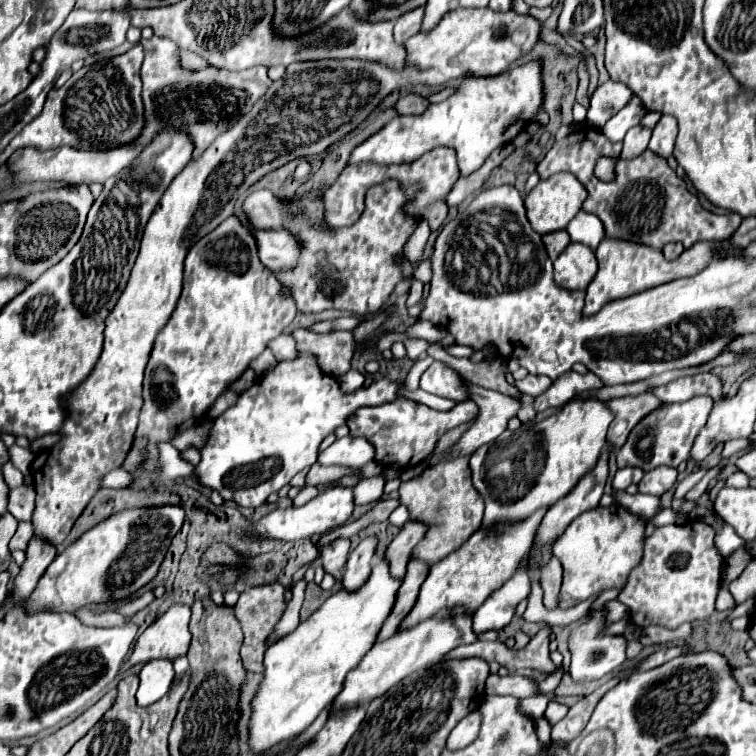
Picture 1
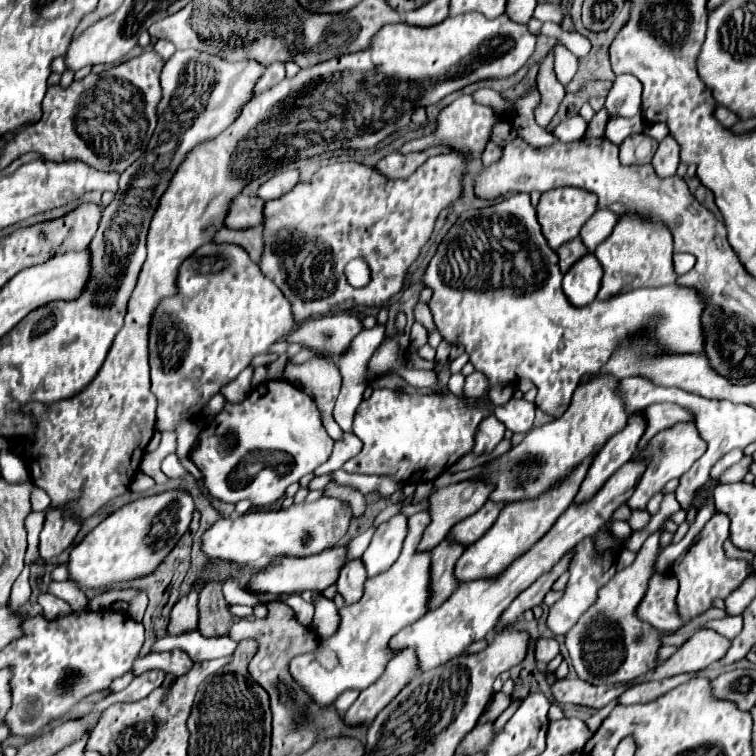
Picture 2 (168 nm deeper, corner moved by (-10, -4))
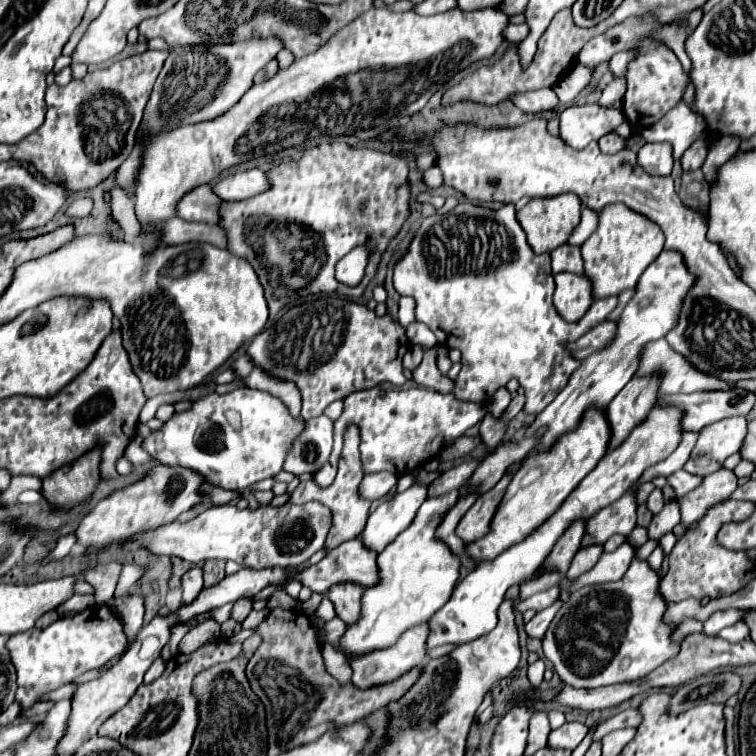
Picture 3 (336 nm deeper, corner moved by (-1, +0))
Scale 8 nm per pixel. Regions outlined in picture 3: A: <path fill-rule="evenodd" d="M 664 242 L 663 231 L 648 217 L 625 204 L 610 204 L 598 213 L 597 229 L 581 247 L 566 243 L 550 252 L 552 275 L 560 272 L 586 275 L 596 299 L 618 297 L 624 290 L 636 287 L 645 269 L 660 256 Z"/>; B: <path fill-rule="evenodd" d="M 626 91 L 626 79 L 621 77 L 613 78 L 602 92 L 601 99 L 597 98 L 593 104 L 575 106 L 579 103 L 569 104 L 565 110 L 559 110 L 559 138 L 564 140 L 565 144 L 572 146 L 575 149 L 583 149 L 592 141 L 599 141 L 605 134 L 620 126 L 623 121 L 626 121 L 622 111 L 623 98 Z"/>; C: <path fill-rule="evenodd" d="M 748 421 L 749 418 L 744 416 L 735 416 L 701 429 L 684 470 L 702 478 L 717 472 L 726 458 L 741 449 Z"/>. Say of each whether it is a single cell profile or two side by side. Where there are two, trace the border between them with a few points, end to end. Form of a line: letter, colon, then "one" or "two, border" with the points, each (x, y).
A: two, border (580, 247), (579, 251), (585, 274)
B: two, border (596, 100), (600, 105), (621, 109)
C: one

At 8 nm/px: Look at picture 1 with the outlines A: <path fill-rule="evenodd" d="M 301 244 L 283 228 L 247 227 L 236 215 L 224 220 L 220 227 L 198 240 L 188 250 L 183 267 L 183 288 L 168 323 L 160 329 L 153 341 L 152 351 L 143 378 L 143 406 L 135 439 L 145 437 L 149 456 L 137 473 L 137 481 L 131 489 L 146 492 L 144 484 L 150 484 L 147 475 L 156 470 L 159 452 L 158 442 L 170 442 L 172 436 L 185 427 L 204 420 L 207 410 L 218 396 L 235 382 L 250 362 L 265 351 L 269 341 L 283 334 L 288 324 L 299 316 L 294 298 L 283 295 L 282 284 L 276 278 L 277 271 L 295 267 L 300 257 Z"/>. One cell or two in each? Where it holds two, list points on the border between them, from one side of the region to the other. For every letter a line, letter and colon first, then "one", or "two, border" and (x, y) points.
A: two, border (248, 227), (247, 229), (255, 242), (257, 258), (265, 267), (275, 272)

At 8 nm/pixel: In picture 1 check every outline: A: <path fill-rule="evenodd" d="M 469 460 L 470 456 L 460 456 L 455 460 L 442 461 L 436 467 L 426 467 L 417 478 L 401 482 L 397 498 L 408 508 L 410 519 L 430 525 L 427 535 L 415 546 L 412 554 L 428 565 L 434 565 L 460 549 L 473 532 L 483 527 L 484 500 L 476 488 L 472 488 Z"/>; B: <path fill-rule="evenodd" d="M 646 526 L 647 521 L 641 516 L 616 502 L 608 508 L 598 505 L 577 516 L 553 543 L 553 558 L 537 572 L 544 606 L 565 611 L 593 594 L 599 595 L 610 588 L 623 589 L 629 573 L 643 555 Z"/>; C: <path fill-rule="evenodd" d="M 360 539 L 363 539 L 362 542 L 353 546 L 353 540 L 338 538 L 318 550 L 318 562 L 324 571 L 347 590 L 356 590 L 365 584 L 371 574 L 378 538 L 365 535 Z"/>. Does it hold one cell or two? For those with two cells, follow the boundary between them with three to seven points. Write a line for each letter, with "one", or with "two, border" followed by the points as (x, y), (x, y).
A: one
B: two, border (553, 557), (559, 562), (562, 569), (561, 584), (556, 597), (556, 607)
C: two, border (352, 545), (348, 553), (341, 583)

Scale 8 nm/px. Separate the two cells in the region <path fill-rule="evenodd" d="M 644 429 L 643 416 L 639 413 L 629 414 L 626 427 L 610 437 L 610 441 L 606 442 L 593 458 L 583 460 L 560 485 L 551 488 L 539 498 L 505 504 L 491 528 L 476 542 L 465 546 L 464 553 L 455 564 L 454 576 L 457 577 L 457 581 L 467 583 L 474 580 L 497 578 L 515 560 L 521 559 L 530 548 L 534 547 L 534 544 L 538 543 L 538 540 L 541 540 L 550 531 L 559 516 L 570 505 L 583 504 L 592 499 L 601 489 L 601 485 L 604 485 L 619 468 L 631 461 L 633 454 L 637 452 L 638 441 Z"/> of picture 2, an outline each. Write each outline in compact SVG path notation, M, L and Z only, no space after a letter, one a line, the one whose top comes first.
M639 413L629 414L628 424L610 437L610 441L593 456L589 470L580 485L573 503L576 505L589 501L601 489L611 476L637 452L638 441L645 429L645 420Z
M593 458L583 460L560 485L551 488L539 498L505 504L491 528L476 542L465 546L464 553L455 564L454 576L457 577L457 581L467 583L497 578L515 560L521 559L530 548L534 547L534 544L538 543L538 540L550 531L559 516L573 504L592 461Z

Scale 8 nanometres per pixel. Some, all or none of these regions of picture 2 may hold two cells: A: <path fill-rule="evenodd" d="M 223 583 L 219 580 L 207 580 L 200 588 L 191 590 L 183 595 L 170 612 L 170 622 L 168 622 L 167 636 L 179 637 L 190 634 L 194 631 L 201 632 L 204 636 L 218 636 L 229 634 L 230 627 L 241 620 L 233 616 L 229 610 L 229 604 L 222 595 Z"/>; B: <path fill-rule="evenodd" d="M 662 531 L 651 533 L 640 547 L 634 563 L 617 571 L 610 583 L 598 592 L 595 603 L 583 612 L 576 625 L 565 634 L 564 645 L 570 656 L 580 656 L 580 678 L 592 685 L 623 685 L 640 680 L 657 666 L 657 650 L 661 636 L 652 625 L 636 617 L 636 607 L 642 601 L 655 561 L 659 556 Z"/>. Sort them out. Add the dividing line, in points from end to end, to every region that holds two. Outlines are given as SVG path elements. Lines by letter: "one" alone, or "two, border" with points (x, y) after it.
A: two, border (199, 588), (198, 609), (196, 629)
B: one

